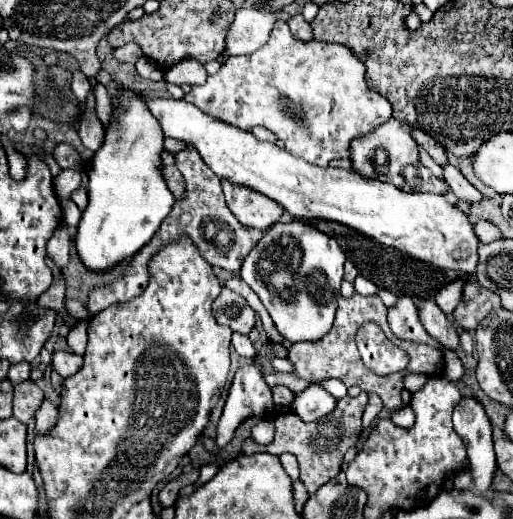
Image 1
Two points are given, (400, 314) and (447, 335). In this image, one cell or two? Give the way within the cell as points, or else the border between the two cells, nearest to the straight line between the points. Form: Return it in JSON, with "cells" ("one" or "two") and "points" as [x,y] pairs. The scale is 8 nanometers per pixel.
{"cells":"two","points":[[415,305],[419,321],[423,324],[425,331],[431,337],[438,339],[444,348]]}

